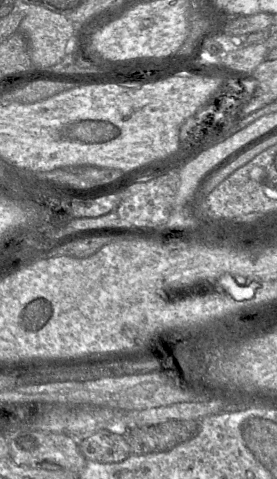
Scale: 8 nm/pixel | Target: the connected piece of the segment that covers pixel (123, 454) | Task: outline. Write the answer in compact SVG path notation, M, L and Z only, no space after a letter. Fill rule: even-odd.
M100 430L81 440L79 447L86 460L101 463L120 462L131 455L125 437L107 430Z

